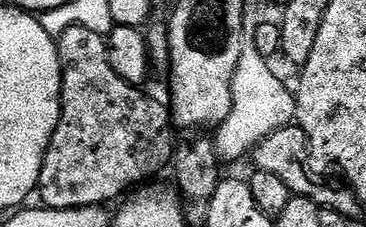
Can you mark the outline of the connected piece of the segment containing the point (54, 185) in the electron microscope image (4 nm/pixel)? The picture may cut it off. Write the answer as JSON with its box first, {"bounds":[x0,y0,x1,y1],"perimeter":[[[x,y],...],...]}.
{"bounds":[38,27,173,211],"perimeter":[[[71,27],[58,36],[56,48],[60,54],[60,120],[50,137],[50,145],[42,161],[38,184],[39,202],[52,211],[108,205],[111,199],[121,194],[120,199],[129,189],[139,188],[155,180],[152,178],[167,163],[169,166],[173,162],[172,117],[165,104],[163,107],[158,100],[143,95],[140,92],[143,90],[137,84],[122,81],[122,77],[114,73],[105,36],[91,29]]]}

